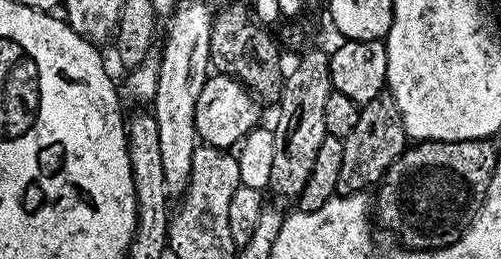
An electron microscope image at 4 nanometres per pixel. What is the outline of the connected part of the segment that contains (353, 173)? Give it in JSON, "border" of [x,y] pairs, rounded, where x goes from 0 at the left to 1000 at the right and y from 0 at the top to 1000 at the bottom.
{"border":[[[758,355],[741,394],[719,421],[721,452],[709,471],[709,502],[687,529],[685,641],[677,656],[677,703],[671,753],[711,757],[727,745],[729,726],[758,714],[764,683],[784,633],[784,622],[808,583],[812,529],[800,467],[800,429],[788,394],[782,355]]]}

